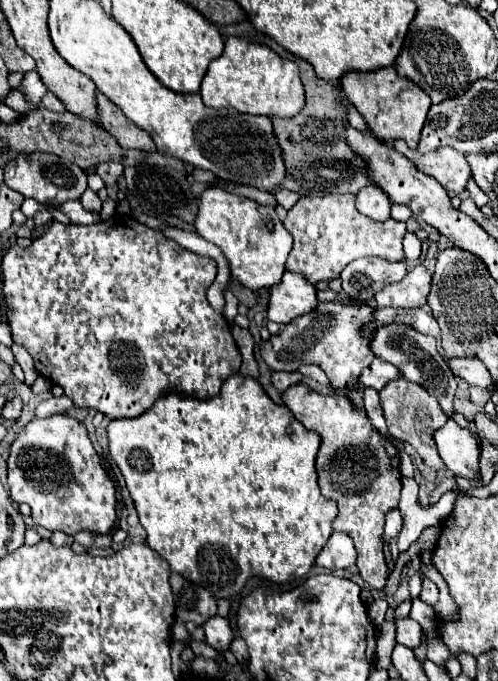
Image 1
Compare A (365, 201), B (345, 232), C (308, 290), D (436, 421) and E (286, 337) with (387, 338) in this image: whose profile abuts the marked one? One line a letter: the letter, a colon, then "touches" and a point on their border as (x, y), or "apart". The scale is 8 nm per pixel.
A: apart
B: apart
C: apart
D: touches (428, 391)
E: touches (370, 348)

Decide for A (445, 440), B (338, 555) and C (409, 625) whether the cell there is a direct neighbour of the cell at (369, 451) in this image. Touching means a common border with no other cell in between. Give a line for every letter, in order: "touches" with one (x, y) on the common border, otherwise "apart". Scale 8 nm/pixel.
A: apart
B: touches (352, 543)
C: apart

